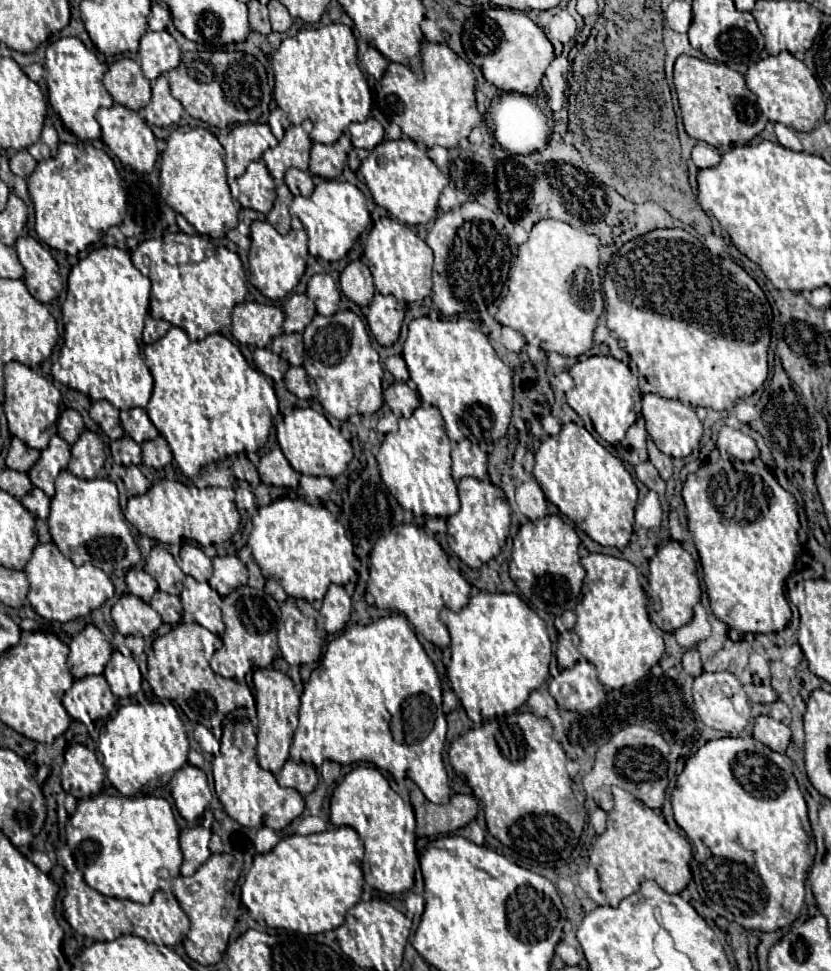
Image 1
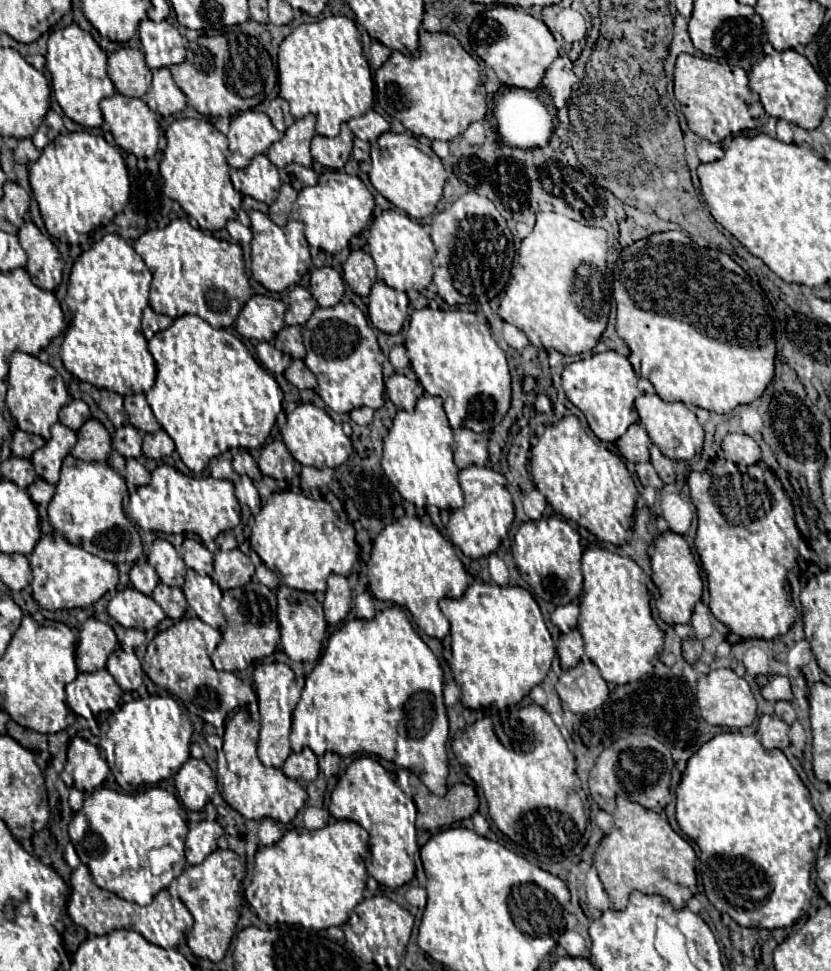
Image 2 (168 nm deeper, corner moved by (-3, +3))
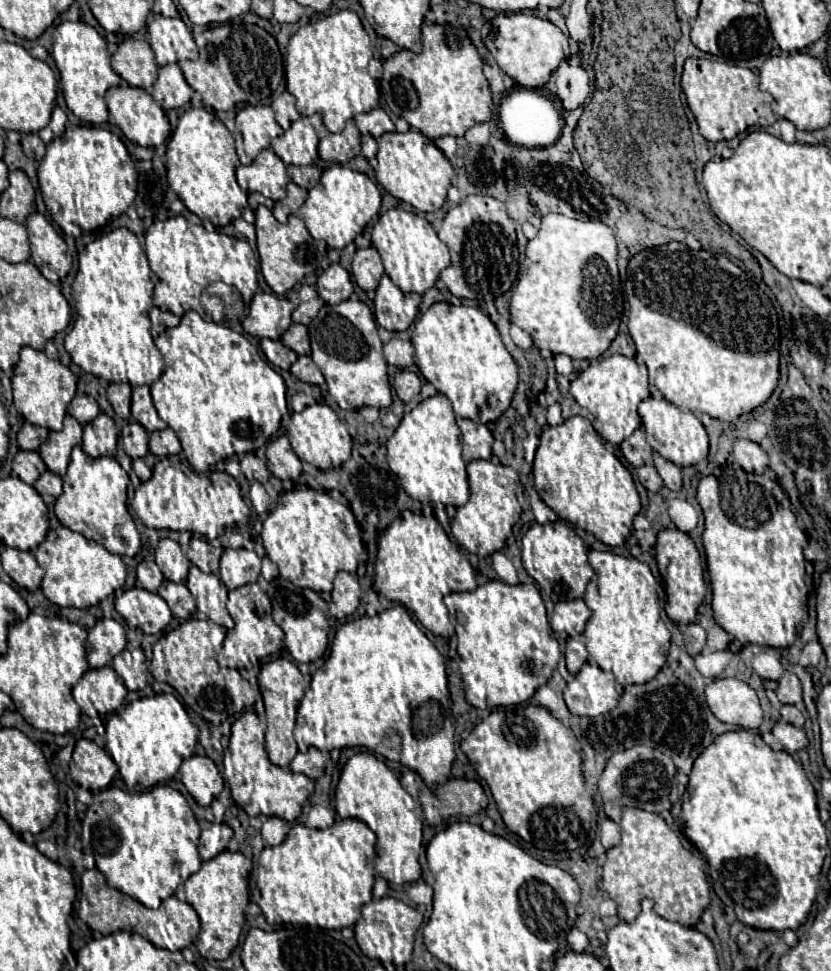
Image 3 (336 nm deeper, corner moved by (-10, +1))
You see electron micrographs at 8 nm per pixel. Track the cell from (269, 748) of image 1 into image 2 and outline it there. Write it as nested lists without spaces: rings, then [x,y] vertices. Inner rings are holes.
[[[258,663],[253,673],[255,691],[259,699],[260,732],[259,732],[259,759],[263,765],[269,767],[281,767],[283,761],[291,753],[289,745],[289,731],[291,731],[291,715],[295,705],[299,703],[299,688],[295,675],[289,665],[285,663]]]

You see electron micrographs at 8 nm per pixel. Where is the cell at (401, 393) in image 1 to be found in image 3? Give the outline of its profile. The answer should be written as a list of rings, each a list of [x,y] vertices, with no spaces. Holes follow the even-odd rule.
[[[402,369],[394,377],[394,389],[396,389],[396,395],[400,397],[400,401],[404,405],[408,405],[408,403],[412,403],[412,399],[416,399],[420,395],[422,381],[416,373],[412,373],[408,369]]]

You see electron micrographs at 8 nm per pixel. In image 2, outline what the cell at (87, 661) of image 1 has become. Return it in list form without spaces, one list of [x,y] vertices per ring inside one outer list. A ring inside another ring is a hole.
[[[89,617],[79,633],[79,645],[77,645],[79,671],[85,673],[85,671],[103,669],[115,645],[117,645],[117,637],[113,627],[95,617]]]

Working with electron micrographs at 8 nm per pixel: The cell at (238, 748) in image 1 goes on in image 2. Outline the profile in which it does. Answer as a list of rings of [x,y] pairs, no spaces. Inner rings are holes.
[[[237,711],[225,725],[223,747],[217,754],[216,777],[221,783],[221,795],[245,819],[271,817],[279,823],[289,823],[307,801],[307,791],[299,781],[291,781],[281,769],[265,767],[257,757],[259,723],[247,711]]]

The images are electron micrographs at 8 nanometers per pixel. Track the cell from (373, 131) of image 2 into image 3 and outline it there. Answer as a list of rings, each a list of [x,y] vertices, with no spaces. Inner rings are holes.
[[[380,107],[374,111],[368,111],[368,113],[356,115],[354,121],[356,121],[356,127],[360,129],[360,133],[372,135],[374,139],[378,139],[384,133],[394,131],[394,123],[390,121],[390,117]]]

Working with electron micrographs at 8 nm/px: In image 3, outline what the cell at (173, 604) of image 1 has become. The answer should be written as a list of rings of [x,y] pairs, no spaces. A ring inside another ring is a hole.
[[[164,581],[158,589],[158,595],[168,603],[172,615],[178,619],[190,619],[196,611],[196,599],[184,583]]]

